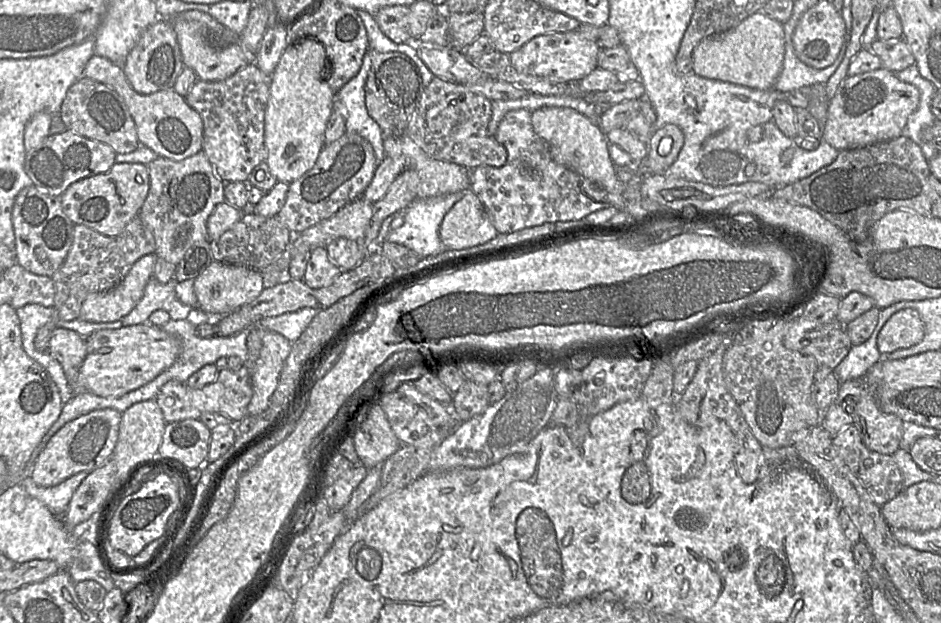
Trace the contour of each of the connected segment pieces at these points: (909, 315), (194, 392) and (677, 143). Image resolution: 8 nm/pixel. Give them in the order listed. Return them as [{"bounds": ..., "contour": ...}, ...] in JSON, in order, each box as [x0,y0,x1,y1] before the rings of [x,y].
[{"bounds":[877,308,925,355],"contour":[[[912,308],[894,313],[877,336],[879,352],[887,355],[899,349],[912,347],[923,339],[925,326],[919,313]]]},{"bounds":[155,366,253,423],"contour":[[[248,366],[239,370],[222,369],[214,382],[202,388],[193,389],[177,380],[166,382],[157,393],[155,400],[160,407],[166,423],[185,419],[199,419],[203,413],[219,413],[228,416],[233,423],[240,422],[248,415],[248,405],[253,394],[250,369]]]},{"bounds":[648,124,684,174],"contour":[[[674,124],[654,130],[649,140],[648,167],[654,174],[667,174],[684,145],[684,133]]]}]

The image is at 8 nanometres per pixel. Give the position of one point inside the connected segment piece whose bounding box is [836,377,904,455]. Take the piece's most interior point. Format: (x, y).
(882, 432)

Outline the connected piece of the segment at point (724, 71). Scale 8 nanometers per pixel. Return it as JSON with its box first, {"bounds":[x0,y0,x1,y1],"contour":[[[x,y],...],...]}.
{"bounds":[693,13,784,90],"contour":[[[754,13],[733,28],[703,39],[693,52],[693,72],[704,78],[769,90],[782,71],[784,54],[783,24],[762,13]]]}

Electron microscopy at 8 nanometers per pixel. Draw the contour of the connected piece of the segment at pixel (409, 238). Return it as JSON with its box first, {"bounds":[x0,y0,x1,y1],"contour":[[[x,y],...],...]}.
{"bounds":[386,193,465,258],"contour":[[[465,193],[414,200],[404,211],[404,224],[390,230],[386,240],[413,250],[420,258],[447,250],[439,238],[439,228],[444,216]]]}

